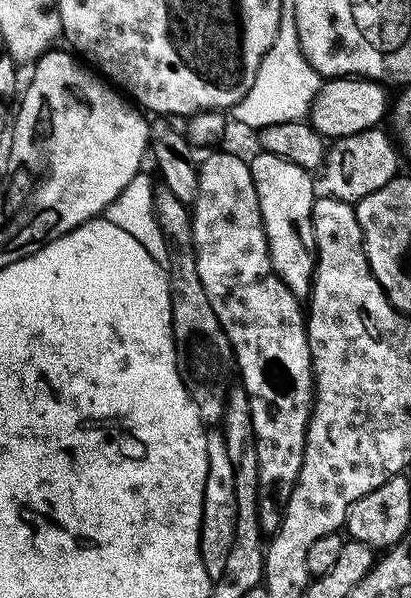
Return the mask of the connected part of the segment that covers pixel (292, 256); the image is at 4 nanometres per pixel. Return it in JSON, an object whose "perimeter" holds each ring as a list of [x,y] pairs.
{"perimeter":[[[265,152],[255,156],[251,167],[274,272],[296,298],[307,299],[312,292],[312,277],[316,274],[316,237],[312,223],[313,175],[282,156]]]}

